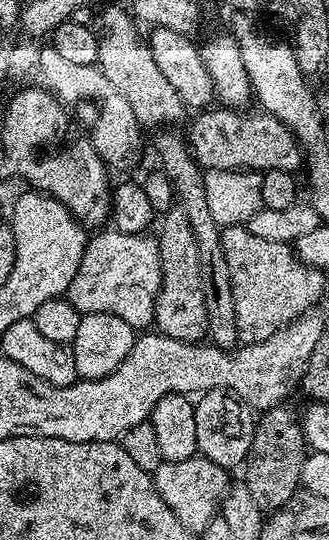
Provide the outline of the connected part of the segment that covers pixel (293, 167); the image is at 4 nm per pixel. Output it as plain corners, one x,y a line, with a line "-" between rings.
231,107
206,108
198,112
189,129
187,144
197,164
210,169
240,169
264,171
278,169
296,174
303,165
303,150
292,130
271,113
236,111

